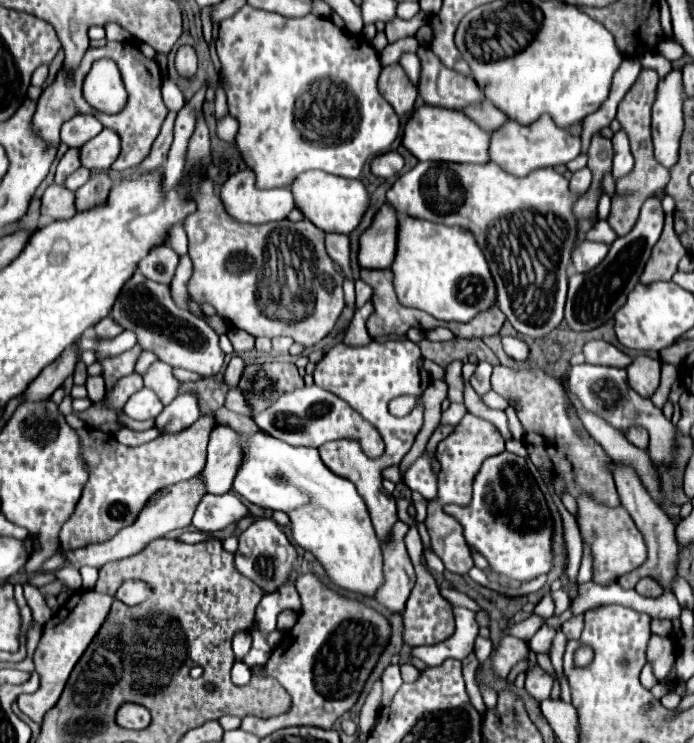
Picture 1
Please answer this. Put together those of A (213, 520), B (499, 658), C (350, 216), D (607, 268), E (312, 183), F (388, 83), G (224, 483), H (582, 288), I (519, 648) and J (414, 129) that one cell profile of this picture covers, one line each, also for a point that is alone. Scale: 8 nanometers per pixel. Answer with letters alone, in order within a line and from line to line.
A
B I
C E
D H
F
G
J

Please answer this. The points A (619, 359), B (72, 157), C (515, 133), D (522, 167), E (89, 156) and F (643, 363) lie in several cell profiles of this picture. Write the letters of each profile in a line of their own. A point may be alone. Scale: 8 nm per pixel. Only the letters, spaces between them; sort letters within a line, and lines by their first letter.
A
B
C D
E
F

